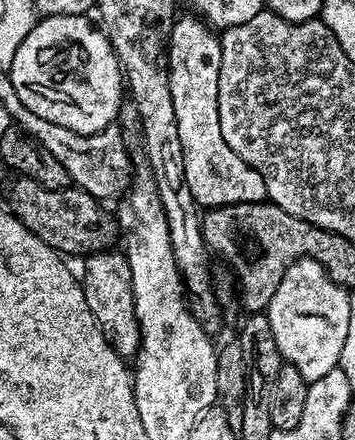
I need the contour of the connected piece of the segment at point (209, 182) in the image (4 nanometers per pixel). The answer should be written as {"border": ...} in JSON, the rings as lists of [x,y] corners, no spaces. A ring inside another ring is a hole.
{"border":[[[198,16],[179,17],[170,29],[168,69],[172,104],[176,108],[176,132],[184,148],[184,176],[199,207],[231,206],[241,202],[265,202],[266,185],[260,176],[224,140],[218,111],[218,73],[222,39]]]}

